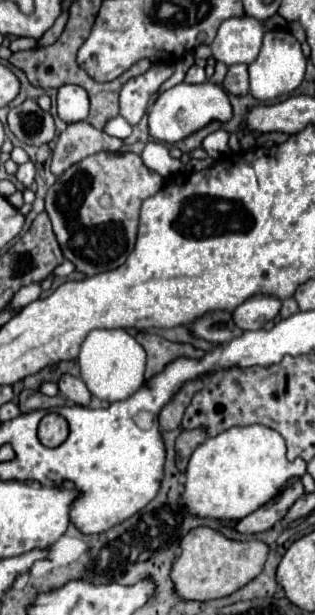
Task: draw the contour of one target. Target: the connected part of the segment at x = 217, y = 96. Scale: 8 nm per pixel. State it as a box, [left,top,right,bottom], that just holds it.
[149,82,233,144]

